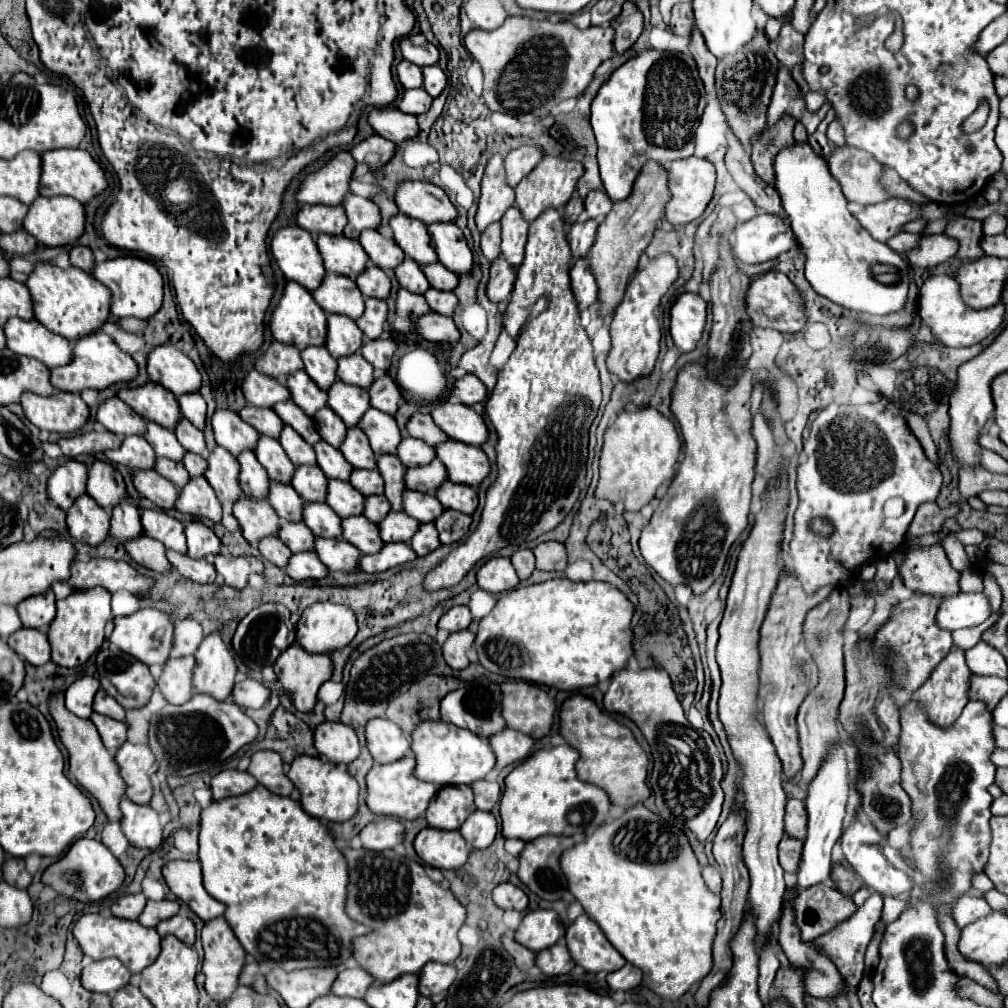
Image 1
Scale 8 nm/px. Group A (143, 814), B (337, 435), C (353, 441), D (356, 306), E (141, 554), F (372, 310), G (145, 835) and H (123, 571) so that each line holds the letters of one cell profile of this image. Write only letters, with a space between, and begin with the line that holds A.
A G
B
C
D
E
F
H

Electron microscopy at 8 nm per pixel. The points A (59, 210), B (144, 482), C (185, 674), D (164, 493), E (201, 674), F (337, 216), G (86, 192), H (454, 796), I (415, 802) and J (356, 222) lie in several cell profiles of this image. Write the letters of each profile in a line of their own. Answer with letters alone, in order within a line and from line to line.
A
B D
C
E
F
G
H
I
J

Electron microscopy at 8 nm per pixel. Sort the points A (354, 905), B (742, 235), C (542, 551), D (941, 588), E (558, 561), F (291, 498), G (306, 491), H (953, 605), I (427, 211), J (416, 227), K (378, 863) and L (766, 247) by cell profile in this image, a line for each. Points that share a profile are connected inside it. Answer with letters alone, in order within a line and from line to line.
A K
B L
C E
D
F
G
H
I
J

